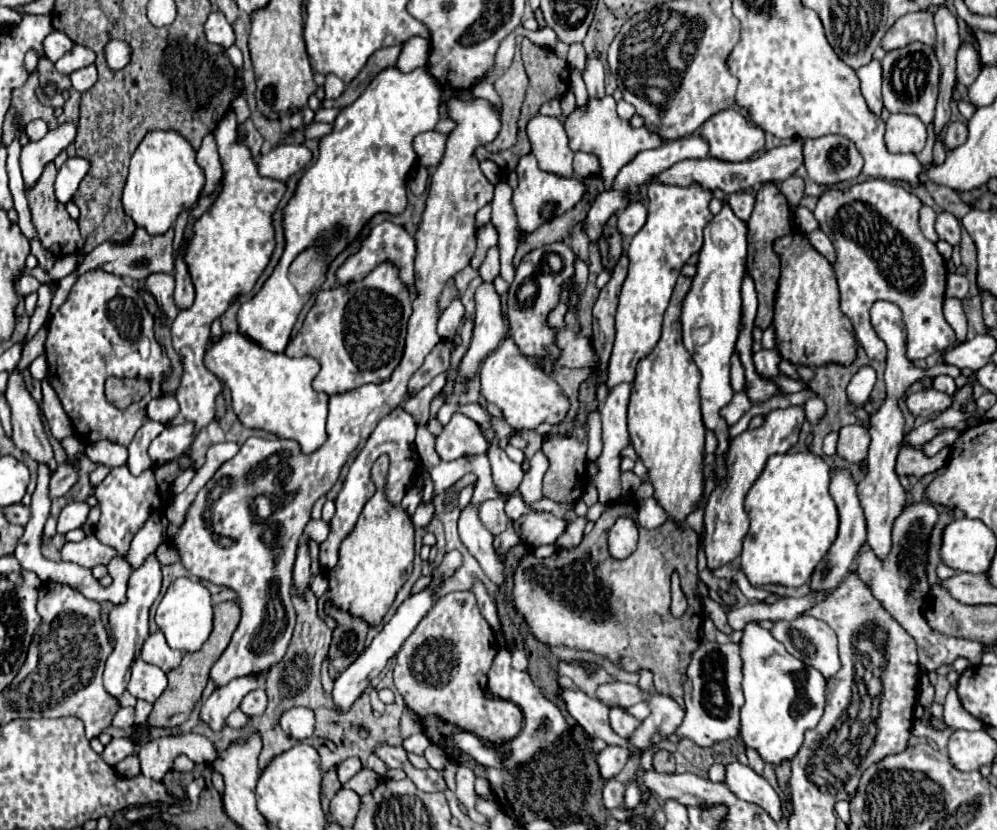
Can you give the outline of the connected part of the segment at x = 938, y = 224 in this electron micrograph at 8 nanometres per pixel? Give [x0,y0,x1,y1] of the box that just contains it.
[935,212,961,244]

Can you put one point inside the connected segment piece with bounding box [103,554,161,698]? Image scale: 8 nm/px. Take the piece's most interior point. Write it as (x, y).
(129, 621)

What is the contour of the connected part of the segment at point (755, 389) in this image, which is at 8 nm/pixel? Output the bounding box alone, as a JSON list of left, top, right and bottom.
[741,354,779,402]

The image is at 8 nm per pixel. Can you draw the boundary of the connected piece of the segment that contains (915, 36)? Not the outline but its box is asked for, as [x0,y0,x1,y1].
[881,10,935,52]

